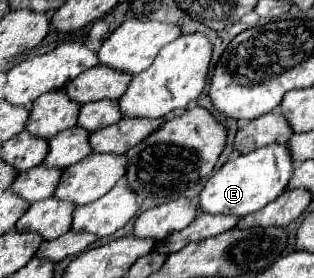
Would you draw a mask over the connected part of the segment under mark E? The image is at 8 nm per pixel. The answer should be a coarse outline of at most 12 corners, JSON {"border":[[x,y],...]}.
{"border":[[286,145],[226,161],[200,193],[202,213],[244,217],[284,193]]}

